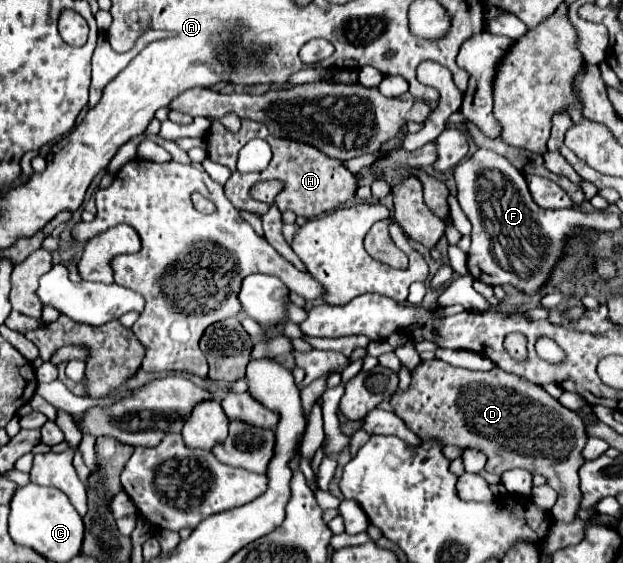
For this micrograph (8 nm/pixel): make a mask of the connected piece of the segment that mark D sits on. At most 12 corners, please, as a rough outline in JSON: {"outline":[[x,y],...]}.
{"outline":[[498,367],[412,369],[394,413],[422,441],[482,449],[580,503],[580,417]]}

